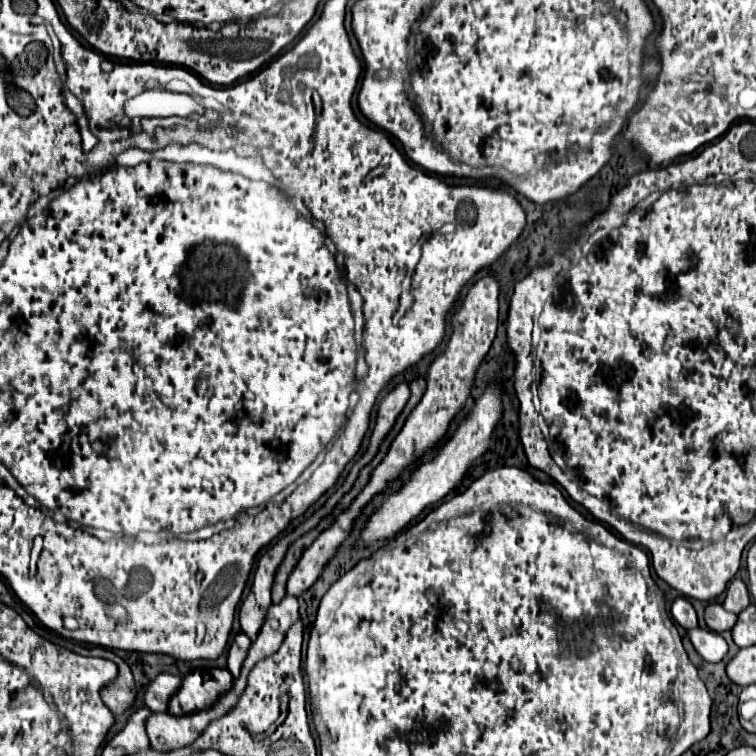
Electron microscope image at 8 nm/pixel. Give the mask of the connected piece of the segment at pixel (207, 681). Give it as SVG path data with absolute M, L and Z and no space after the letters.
M208 669L208 671L192 671L182 679L182 687L170 699L170 715L190 715L190 711L202 711L202 707L210 707L222 691L230 689L234 683L232 675L226 669Z

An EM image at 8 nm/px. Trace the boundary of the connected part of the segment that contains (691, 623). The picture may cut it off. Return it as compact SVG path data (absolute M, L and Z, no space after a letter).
M678 597L674 603L672 603L672 617L674 621L684 627L684 629L694 629L698 627L698 617L696 617L696 611L692 607L692 603L684 597Z

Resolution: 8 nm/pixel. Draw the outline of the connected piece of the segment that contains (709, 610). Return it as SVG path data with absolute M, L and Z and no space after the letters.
M710 603L704 611L704 619L706 619L706 625L716 633L730 631L734 627L734 623L738 621L738 617L730 611L726 611L720 603Z

